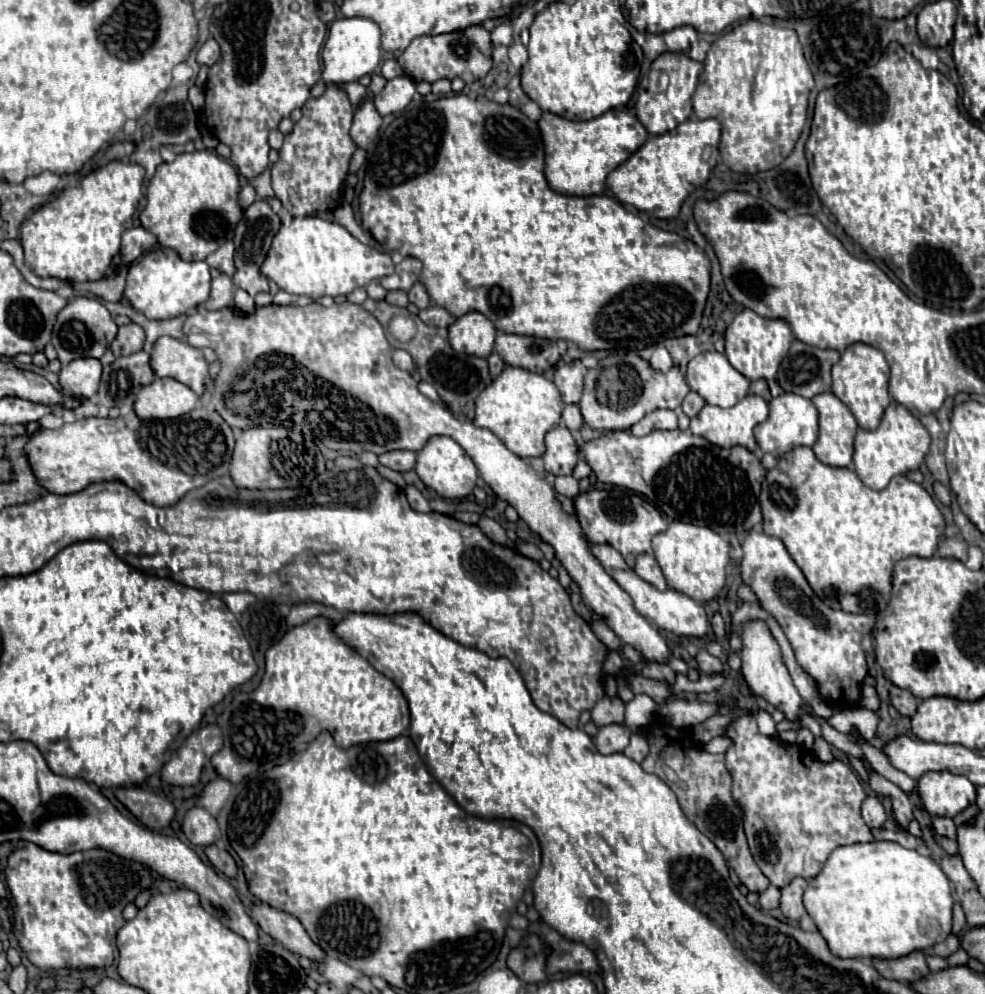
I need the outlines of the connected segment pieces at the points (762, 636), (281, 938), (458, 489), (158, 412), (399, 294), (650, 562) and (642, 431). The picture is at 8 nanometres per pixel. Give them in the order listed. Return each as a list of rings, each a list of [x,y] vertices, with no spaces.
[[[752,619],[742,625],[742,675],[756,697],[768,701],[774,709],[782,711],[788,719],[794,719],[802,713],[802,697],[798,695],[792,677],[782,661],[780,645],[770,633],[770,627],[764,619]]]
[[[260,903],[252,907],[252,919],[260,925],[264,933],[282,943],[288,951],[304,955],[312,961],[322,961],[326,957],[324,951],[310,939],[310,935],[294,915]]]
[[[432,437],[420,451],[416,459],[416,473],[422,483],[434,489],[442,499],[464,499],[468,497],[478,479],[478,469],[474,461],[466,455],[466,451],[450,437]]]
[[[156,379],[142,387],[134,401],[140,419],[176,419],[190,413],[198,403],[196,393],[174,379]]]
[[[388,291],[384,301],[390,303],[390,305],[396,305],[396,307],[406,307],[408,305],[408,297],[406,297],[404,291]]]
[[[638,555],[634,571],[636,571],[638,577],[642,577],[644,581],[648,581],[656,589],[660,589],[660,591],[666,591],[668,589],[666,579],[664,579],[664,573],[662,573],[660,565],[656,563],[654,555]]]
[[[656,409],[656,411],[648,413],[642,421],[632,425],[630,431],[636,437],[644,437],[644,435],[648,435],[654,429],[678,429],[676,411],[672,411],[672,409]]]

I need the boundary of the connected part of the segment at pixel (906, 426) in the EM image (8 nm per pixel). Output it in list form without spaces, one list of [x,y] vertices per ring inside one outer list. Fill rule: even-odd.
[[[890,403],[882,417],[882,423],[874,431],[860,429],[854,441],[854,471],[870,489],[884,489],[896,475],[914,471],[922,465],[930,449],[930,435],[924,425],[904,405]]]

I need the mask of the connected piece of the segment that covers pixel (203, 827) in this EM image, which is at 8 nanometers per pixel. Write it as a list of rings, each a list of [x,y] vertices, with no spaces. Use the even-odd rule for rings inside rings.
[[[192,807],[182,821],[182,831],[192,845],[212,845],[220,837],[216,819],[204,807]]]

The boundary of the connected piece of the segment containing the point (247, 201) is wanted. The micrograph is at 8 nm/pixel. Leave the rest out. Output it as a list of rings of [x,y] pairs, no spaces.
[[[252,185],[242,187],[242,191],[240,191],[240,205],[242,205],[244,209],[248,209],[256,199],[258,199],[258,193],[256,193],[256,189],[254,189]]]

